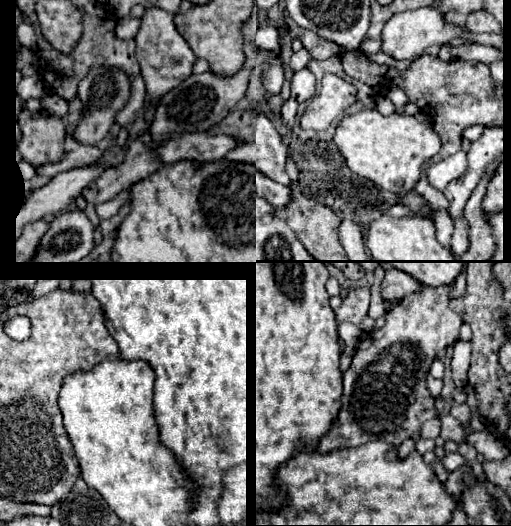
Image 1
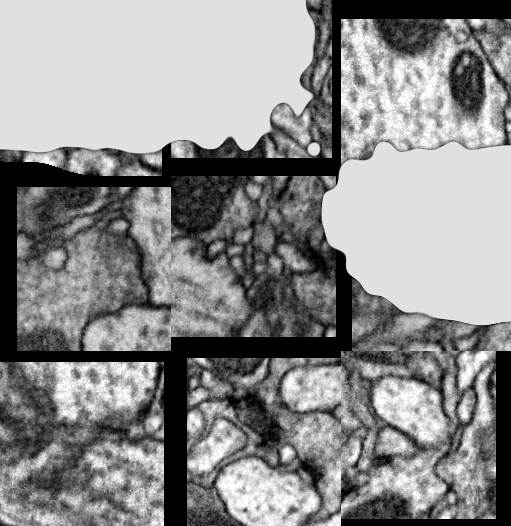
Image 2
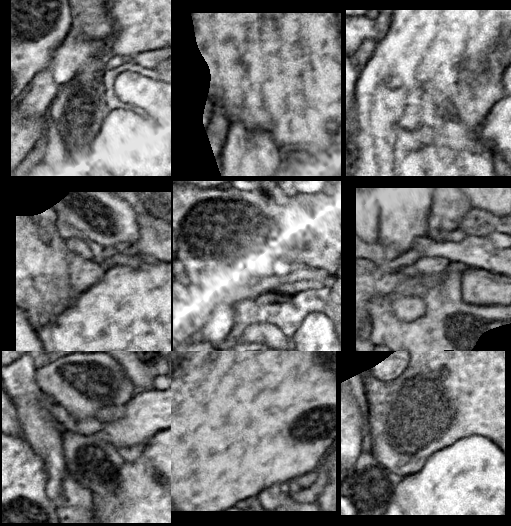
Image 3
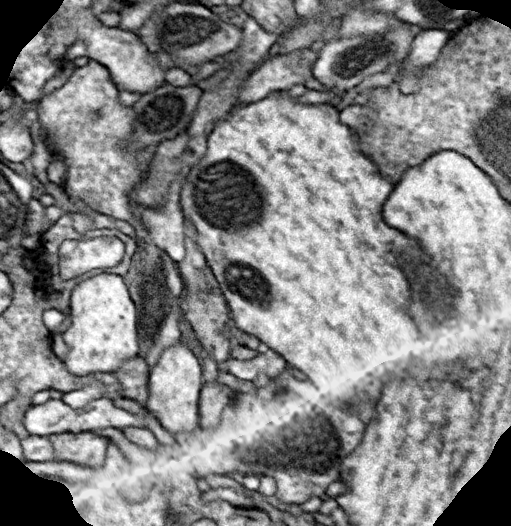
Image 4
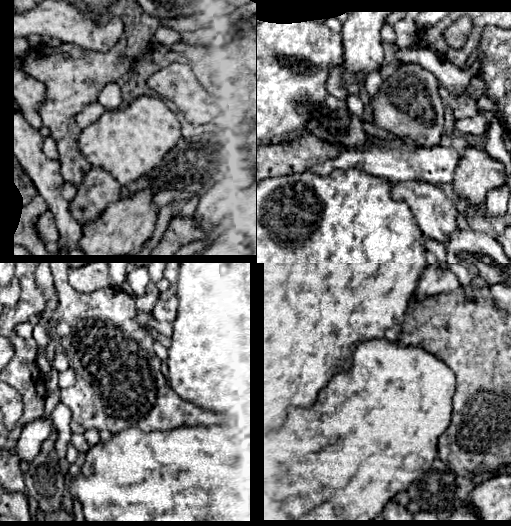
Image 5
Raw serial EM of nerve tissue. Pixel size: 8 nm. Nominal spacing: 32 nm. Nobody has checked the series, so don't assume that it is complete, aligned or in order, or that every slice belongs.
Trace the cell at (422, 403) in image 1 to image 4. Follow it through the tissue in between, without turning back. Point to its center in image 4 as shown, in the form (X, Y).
(300, 446)

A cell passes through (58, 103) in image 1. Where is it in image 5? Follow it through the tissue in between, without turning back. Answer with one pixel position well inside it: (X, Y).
(476, 126)

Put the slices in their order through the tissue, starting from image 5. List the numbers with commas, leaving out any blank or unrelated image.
5, 3, 4, 2, 1

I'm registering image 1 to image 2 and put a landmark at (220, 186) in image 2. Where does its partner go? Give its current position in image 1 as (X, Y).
(402, 385)

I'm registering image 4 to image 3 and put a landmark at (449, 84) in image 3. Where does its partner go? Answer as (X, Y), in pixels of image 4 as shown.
(461, 313)

